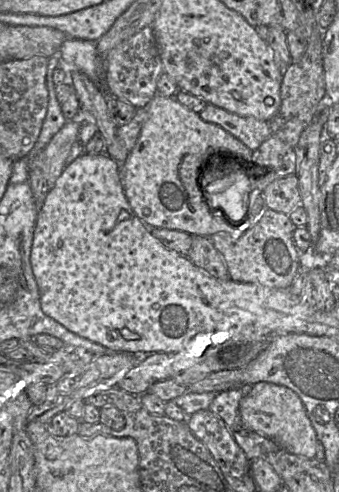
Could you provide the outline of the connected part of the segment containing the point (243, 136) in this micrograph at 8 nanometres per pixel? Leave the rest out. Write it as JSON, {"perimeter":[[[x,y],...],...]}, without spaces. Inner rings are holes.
{"perimeter":[[[207,104],[199,115],[202,120],[222,127],[251,151],[257,150],[272,135],[269,122],[240,116],[212,104]]]}

